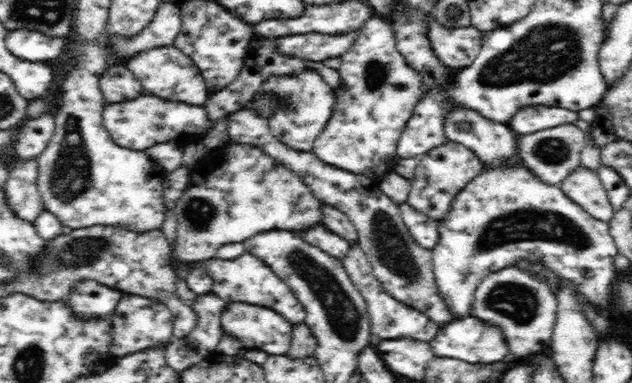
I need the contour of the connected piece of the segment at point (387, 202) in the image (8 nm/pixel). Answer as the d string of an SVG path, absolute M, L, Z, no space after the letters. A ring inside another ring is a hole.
M244 107L229 115L227 132L230 143L250 145L262 150L284 167L300 175L321 203L333 205L350 218L358 230L359 245L368 255L374 275L388 295L400 303L418 309L435 321L438 327L444 327L454 319L460 319L450 312L437 289L432 251L416 243L403 222L399 204L379 188L376 180L328 165L310 151L287 147L272 135L268 120L258 112L252 111L252 108Z

